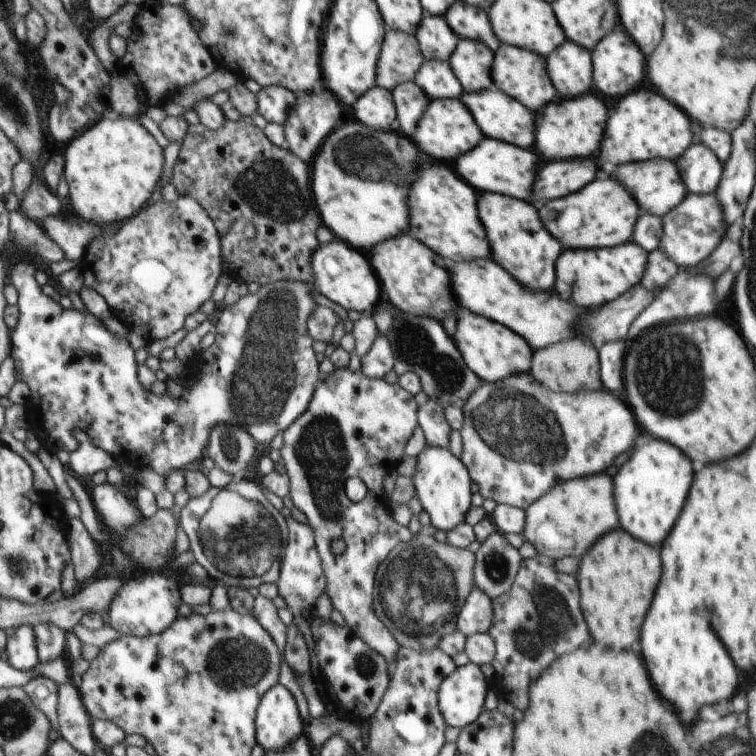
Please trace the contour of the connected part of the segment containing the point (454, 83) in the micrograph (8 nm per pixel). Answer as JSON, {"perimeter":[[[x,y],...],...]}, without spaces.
{"perimeter":[[[425,60],[414,82],[430,100],[461,98],[465,93],[448,61]]]}

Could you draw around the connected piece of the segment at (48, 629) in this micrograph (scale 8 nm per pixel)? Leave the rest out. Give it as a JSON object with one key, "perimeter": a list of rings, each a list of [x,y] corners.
{"perimeter":[[[38,623],[34,625],[34,634],[38,648],[38,658],[47,664],[58,662],[58,658],[67,651],[65,630],[54,623]]]}

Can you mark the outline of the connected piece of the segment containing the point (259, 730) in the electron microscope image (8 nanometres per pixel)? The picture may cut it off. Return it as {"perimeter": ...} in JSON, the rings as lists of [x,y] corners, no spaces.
{"perimeter":[[[280,682],[262,696],[255,722],[257,744],[264,752],[286,750],[298,736],[306,733],[296,699]]]}

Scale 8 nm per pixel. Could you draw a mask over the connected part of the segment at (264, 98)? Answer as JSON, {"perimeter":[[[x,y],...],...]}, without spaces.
{"perimeter":[[[265,86],[256,94],[258,113],[270,123],[286,124],[288,111],[294,110],[297,94],[281,86]]]}

